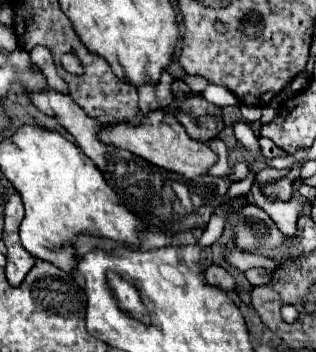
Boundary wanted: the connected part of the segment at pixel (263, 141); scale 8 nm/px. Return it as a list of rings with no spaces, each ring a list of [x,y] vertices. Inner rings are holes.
[[[260,137],[258,143],[260,143],[260,147],[262,147],[262,155],[264,155],[264,157],[278,157],[278,155],[286,155],[280,147],[276,147],[276,145],[274,145],[270,139],[266,139],[266,137]]]

